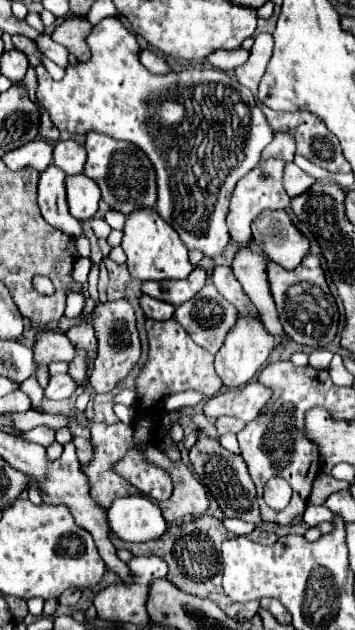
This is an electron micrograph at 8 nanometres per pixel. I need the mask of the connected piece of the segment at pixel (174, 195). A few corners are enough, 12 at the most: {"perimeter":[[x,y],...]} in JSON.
{"perimeter":[[115,17],[37,99],[59,131],[137,145],[157,213],[223,255],[271,127],[219,69],[149,73]]}

